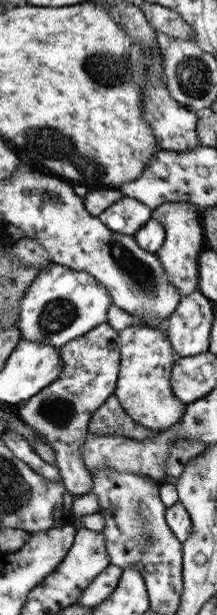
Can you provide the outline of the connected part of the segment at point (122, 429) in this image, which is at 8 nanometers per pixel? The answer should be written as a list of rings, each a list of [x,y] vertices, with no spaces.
[[[114,394],[95,411],[89,429],[95,436],[124,436],[130,439],[149,441],[158,437],[161,432],[161,430],[153,432],[151,429],[144,427],[143,424],[136,423],[127,414]]]

